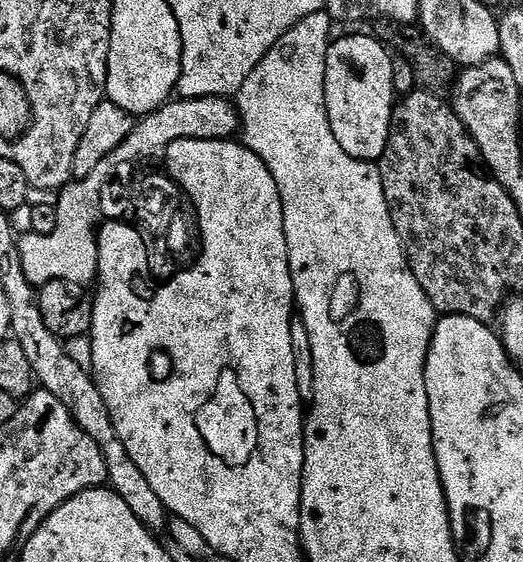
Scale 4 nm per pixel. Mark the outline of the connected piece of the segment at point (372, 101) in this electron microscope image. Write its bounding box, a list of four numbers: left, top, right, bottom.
[326,32,396,163]

